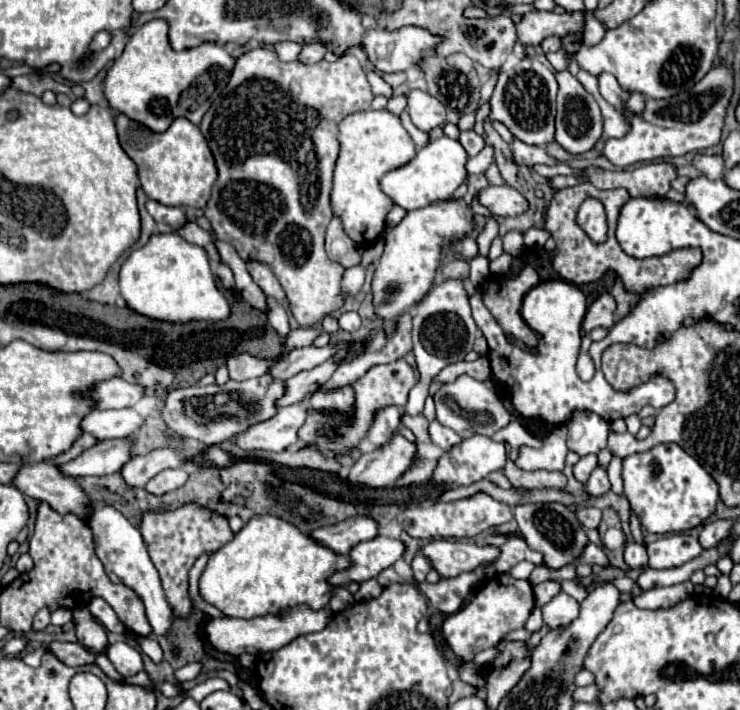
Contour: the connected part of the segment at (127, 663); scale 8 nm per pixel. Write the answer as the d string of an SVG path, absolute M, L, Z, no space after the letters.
M116 642L108 648L106 656L110 658L110 662L114 664L114 668L124 676L134 676L136 672L144 670L144 662L142 662L142 654L140 650L130 644L130 642Z

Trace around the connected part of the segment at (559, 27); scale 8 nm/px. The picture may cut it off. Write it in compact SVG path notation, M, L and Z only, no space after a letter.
M528 12L516 24L518 40L524 44L540 44L548 36L562 38L568 32L582 32L582 12Z

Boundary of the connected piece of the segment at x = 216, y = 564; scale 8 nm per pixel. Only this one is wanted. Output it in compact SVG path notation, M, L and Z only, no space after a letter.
M254 516L238 534L234 534L234 538L232 538L228 544L224 544L218 552L214 552L214 554L210 556L206 568L204 568L202 576L200 576L200 596L202 596L208 604L212 604L214 608L218 608L222 614L226 614L226 616L230 616L230 618L256 618L256 616L266 616L266 614L274 614L274 610L286 610L286 606L310 606L310 610L322 610L322 608L326 608L326 604L328 604L328 600L330 600L330 596L332 596L332 586L326 582L328 576L332 576L336 570L342 570L342 568L346 568L346 566L348 566L346 556L334 554L330 548L320 546L320 544L314 542L308 534L302 534L296 526L284 522L284 520L276 518L276 516Z

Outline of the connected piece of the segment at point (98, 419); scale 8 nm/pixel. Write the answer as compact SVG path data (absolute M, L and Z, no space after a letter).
M122 408L122 410L92 410L80 422L82 432L92 434L96 440L124 438L128 434L138 432L142 424L144 424L144 418L138 416L132 408Z

